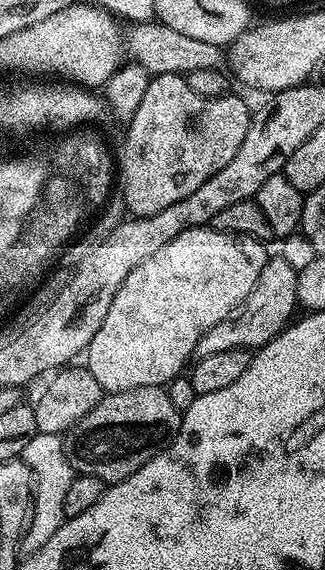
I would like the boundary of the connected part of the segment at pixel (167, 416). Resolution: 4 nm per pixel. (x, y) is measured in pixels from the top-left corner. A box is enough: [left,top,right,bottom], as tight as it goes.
[66,387,182,485]

